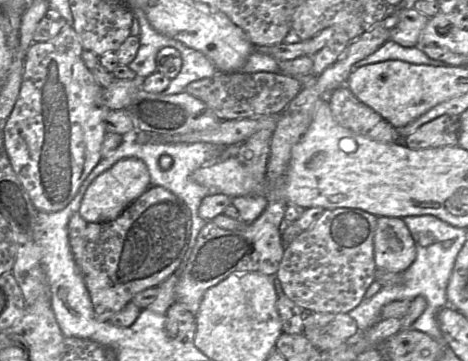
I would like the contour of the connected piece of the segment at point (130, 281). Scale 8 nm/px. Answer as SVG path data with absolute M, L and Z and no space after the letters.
M154 185L112 221L93 223L86 221L79 212L72 215L68 224L71 251L99 320L110 321L137 293L158 287L180 268L190 241L191 223L191 211L186 203L169 190Z

